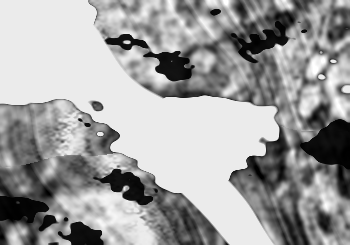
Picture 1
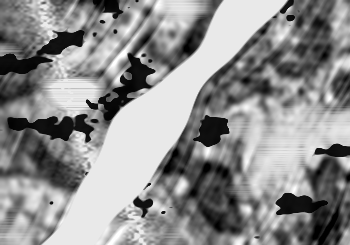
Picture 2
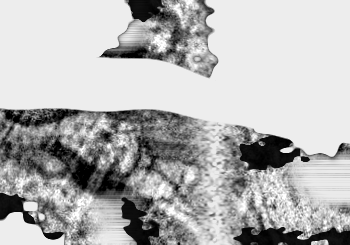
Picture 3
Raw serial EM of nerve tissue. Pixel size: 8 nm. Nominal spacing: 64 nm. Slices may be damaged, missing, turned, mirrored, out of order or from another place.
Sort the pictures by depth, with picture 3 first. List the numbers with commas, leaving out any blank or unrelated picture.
3, 2, 1

